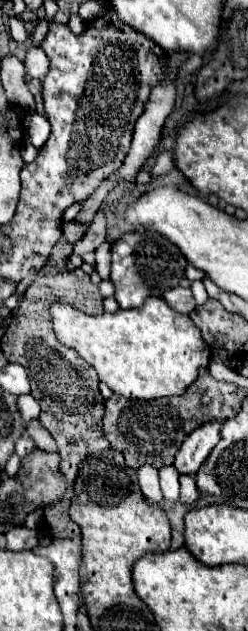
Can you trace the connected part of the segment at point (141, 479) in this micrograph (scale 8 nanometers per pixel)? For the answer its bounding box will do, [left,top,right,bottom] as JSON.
[136,466,162,502]

